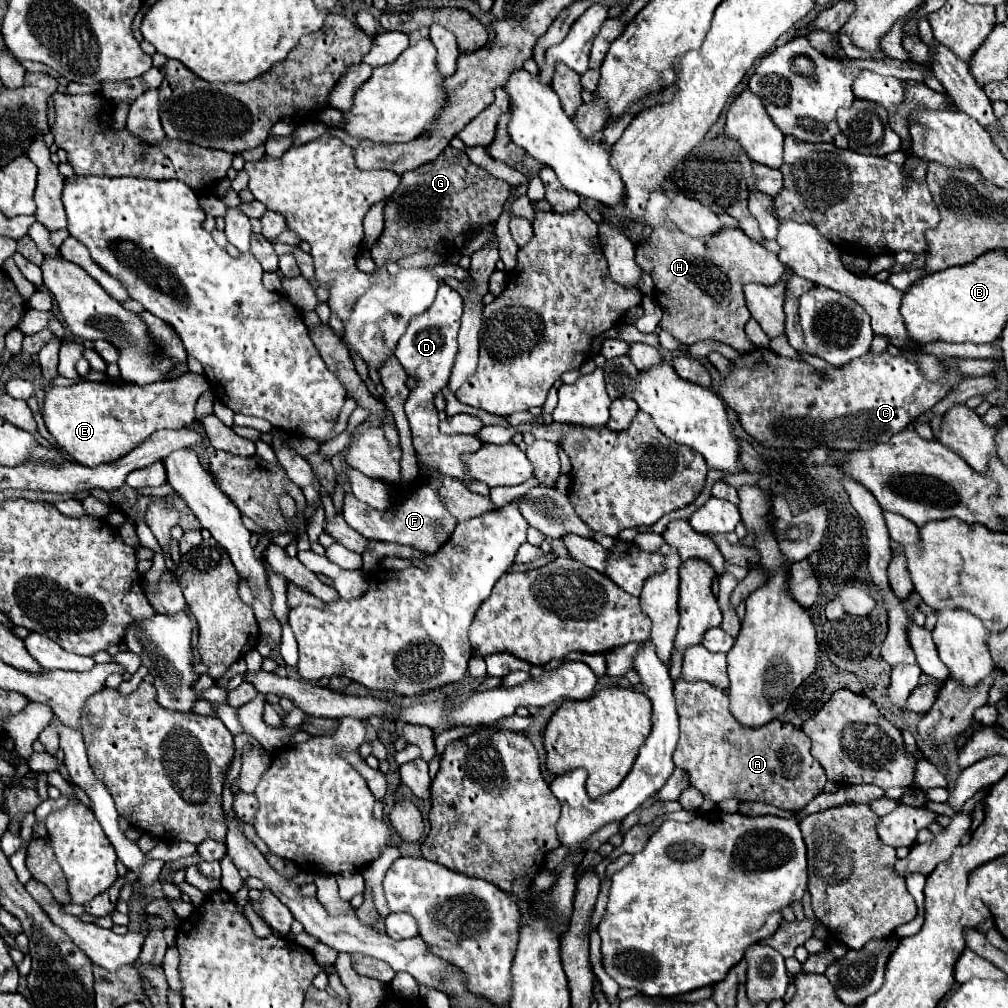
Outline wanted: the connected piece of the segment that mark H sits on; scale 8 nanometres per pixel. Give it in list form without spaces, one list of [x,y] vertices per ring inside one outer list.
[[[728,226],[720,228],[716,236],[708,236],[708,240],[692,238],[680,230],[668,232],[668,228],[656,228],[646,238],[646,242],[636,248],[636,264],[654,280],[654,296],[664,312],[660,322],[662,330],[670,332],[680,344],[686,346],[700,340],[716,340],[732,346],[736,352],[744,352],[744,322],[738,322],[738,302],[742,302],[738,300],[738,288],[748,282],[772,286],[784,274],[784,264],[774,252],[766,250],[762,244],[752,242],[742,230]]]

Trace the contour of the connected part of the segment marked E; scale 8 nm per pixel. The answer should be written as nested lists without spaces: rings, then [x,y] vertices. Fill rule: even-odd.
[[[186,372],[176,380],[164,380],[146,386],[128,382],[80,380],[72,386],[52,386],[46,392],[42,416],[54,440],[76,462],[94,468],[126,456],[156,430],[186,428],[194,424],[196,400],[208,388],[208,380],[192,372]]]

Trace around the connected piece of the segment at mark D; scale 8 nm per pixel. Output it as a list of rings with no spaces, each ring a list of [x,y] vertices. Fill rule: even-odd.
[[[442,284],[438,288],[436,300],[432,302],[430,308],[426,308],[426,312],[422,312],[420,316],[414,316],[404,332],[404,336],[398,340],[396,346],[396,358],[400,360],[400,364],[404,366],[406,374],[412,376],[416,380],[416,388],[410,390],[408,400],[404,404],[408,422],[410,422],[410,430],[412,430],[412,440],[414,440],[414,448],[416,448],[416,456],[422,464],[428,464],[428,468],[438,470],[446,476],[464,478],[464,464],[460,460],[460,456],[464,452],[476,452],[482,442],[476,436],[464,436],[464,434],[454,434],[454,436],[446,436],[438,430],[438,412],[434,406],[434,396],[448,384],[450,378],[450,370],[454,364],[454,358],[458,354],[458,328],[460,328],[460,316],[462,316],[462,298],[456,290],[452,290],[450,286]]]

